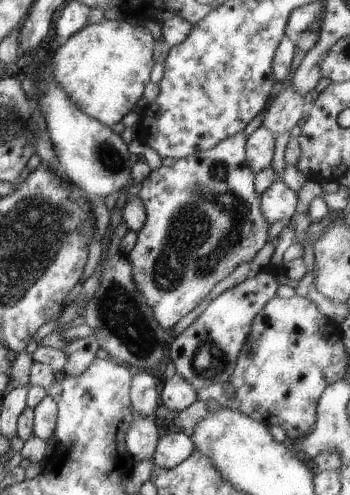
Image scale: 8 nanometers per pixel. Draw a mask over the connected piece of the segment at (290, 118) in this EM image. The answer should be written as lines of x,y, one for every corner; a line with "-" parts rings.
287,84
276,95
276,98
266,108
262,125
271,130
276,137
284,132
290,132
298,121
307,114
309,107
305,102
305,94
298,94
296,88

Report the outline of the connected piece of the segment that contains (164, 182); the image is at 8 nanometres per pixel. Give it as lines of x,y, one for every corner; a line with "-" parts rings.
240,130
240,132
232,134
232,136
229,136
226,140
222,140
222,142
218,142
216,146
212,146
208,150
193,152
184,158
176,160
172,166
162,165
157,170
150,171
148,176
143,180
142,189
138,195
140,196
140,200
144,202
144,206
146,206
146,222
144,222
144,226
137,233
136,244
133,250
127,254
127,257
130,260
130,264
132,264
132,280
134,280
136,288
144,294
146,304
152,307
154,318
158,320
160,328
164,330
171,329
178,320
181,320
186,314
194,310
201,301
205,300
204,298
208,296
210,290
218,282
226,278
226,276
232,274
240,264
251,262
268,242
271,225
266,222
266,218
264,218
261,211
261,198
260,195
256,194
256,188
254,186
255,174
248,168
248,164
246,164
246,141
246,135

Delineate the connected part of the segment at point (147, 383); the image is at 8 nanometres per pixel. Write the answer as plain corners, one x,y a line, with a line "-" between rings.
140,371
133,376
130,388
130,398
133,414
150,417
154,410
161,405
160,392
158,392
158,373

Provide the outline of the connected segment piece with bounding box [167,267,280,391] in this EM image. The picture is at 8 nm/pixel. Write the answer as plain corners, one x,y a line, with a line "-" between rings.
266,267
210,301
204,312
169,346
167,359
172,360
177,373
197,391
216,383
224,384
236,368
240,350
252,328
252,320
276,296
278,286
280,282
276,272

